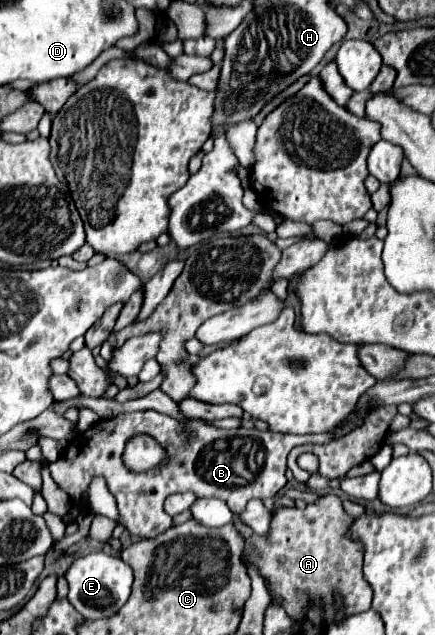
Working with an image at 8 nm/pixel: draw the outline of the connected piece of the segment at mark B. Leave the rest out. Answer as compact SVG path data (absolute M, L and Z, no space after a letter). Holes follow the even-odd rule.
M136 411L136 413L122 413L112 419L100 419L96 425L92 425L88 431L76 435L62 457L54 463L50 463L50 471L54 475L54 481L60 489L64 489L72 501L76 501L82 509L88 509L86 501L86 489L94 475L102 475L108 483L110 493L118 501L118 525L122 525L132 537L140 539L154 539L162 531L168 531L173 527L172 517L164 511L164 499L174 493L192 491L196 497L218 497L222 499L234 515L238 515L250 499L268 499L274 497L284 485L286 485L286 457L288 453L302 443L330 443L330 433L320 435L282 435L282 433L270 433L270 431L258 431L258 429L216 429L204 421L190 419L186 423L180 423L168 415L162 415L158 411ZM134 435L150 435L156 439L158 445L166 447L166 459L170 463L162 463L162 467L154 467L154 471L142 471L134 473L124 467L122 453Z

